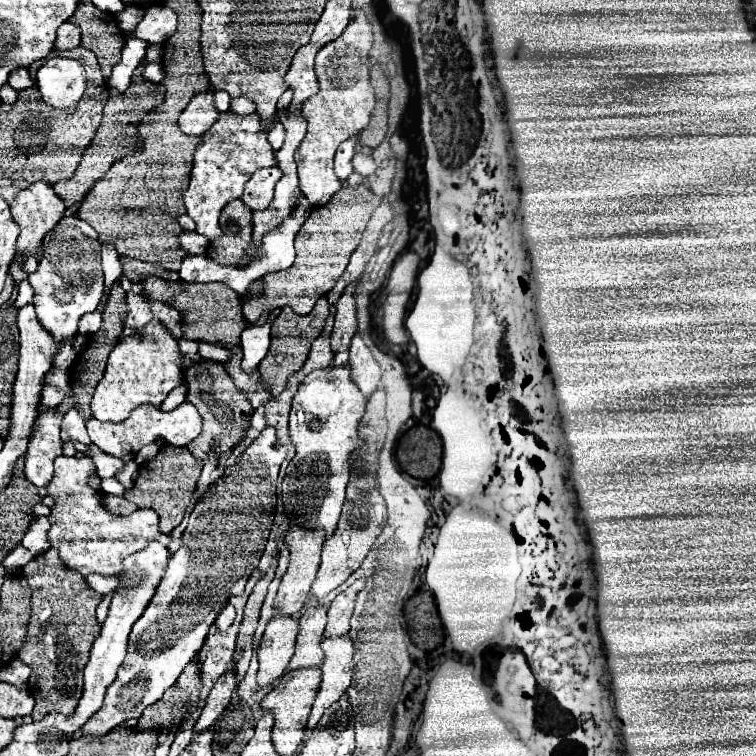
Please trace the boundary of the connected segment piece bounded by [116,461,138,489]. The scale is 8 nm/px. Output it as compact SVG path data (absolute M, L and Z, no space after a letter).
M130 461L116 477L120 479L120 483L126 487L126 489L130 489L132 485L134 485L134 479L136 479L136 473L138 473L138 465L134 463L134 461Z

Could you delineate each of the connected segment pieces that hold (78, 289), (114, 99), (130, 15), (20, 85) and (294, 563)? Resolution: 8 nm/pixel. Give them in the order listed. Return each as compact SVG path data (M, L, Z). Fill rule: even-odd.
M62 217L56 229L44 237L44 255L36 273L28 275L28 283L34 289L34 309L40 325L52 335L58 351L52 357L52 369L70 367L76 359L72 345L68 343L78 331L78 321L84 313L94 311L104 291L104 275L100 265L100 247L96 231L78 217Z
M144 61L136 67L136 71L132 75L132 83L130 83L130 87L124 93L120 93L116 89L110 91L110 99L106 101L104 113L102 113L102 123L96 129L96 135L94 135L92 143L82 151L80 165L74 169L72 177L70 179L62 179L62 181L58 181L58 183L52 185L54 191L56 191L56 195L62 197L62 201L64 201L66 207L74 207L76 203L82 203L84 193L92 187L92 183L96 179L102 177L102 173L106 173L108 165L112 161L116 161L116 159L126 157L128 153L132 153L134 143L138 141L136 139L136 123L142 119L144 113L152 111L154 107L158 107L164 101L164 87L162 85L154 85L150 81L144 81L142 67L144 67Z
M138 5L127 6L120 15L116 15L116 21L120 25L120 29L130 35L134 31L134 27L138 25L138 21L141 21L145 10Z
M14 69L12 73L10 73L10 77L8 77L8 85L12 85L16 91L20 91L20 89L26 89L26 87L32 87L32 79L30 79L30 75L28 75L28 69Z
M296 527L296 529L288 531L284 543L288 545L288 551L290 551L290 565L288 565L288 569L286 569L282 581L280 581L280 589L278 589L276 599L274 599L274 609L278 613L284 613L284 615L296 615L302 609L306 597L308 597L312 581L316 579L324 535L316 533L316 531L306 531L306 529Z

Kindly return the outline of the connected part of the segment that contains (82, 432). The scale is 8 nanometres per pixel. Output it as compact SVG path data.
M74 407L64 415L61 430L73 441L78 441L85 445L92 443L87 434L86 421Z

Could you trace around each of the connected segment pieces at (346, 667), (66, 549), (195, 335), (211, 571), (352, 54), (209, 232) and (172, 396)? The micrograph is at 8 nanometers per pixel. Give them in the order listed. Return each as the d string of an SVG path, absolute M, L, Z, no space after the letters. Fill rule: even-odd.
M332 637L332 639L322 639L320 643L324 651L322 659L322 683L318 689L318 695L314 699L308 723L306 723L306 735L316 727L318 719L322 717L324 709L328 709L332 703L336 703L346 689L352 683L352 641L348 637Z
M60 455L54 461L54 475L46 487L48 497L54 499L54 505L50 507L48 515L48 541L50 547L58 551L60 559L68 569L78 571L84 579L88 579L92 573L112 577L120 573L122 559L144 549L148 541L156 539L164 545L170 543L170 535L162 535L158 529L156 511L137 509L135 515L112 515L102 503L102 491L90 487L90 477L98 477L90 457Z
M146 277L144 295L150 299L158 299L162 303L172 305L182 315L182 337L194 341L212 341L224 345L238 345L240 333L244 329L242 323L242 305L240 297L224 283L186 283L186 281L164 281L160 277Z
M266 427L198 499L182 533L182 547L170 557L154 597L134 623L128 655L118 667L114 683L106 689L102 707L80 729L82 737L100 739L122 721L140 717L146 707L154 705L200 651L220 607L244 591L272 529L276 479L284 457L286 449L276 445L276 431Z
M364 13L350 21L344 33L326 43L316 55L316 77L318 77L318 93L312 95L304 107L302 115L308 123L308 131L300 149L296 151L298 163L298 179L300 191L312 205L324 205L332 199L336 189L340 189L342 181L334 175L334 153L342 141L352 135L358 135L370 121L370 111L374 109L374 93L370 85L370 49L372 49L372 31Z
M224 111L218 115L214 125L202 135L202 143L198 143L194 151L188 189L182 191L186 213L194 219L198 233L206 235L208 239L220 237L218 217L224 205L232 199L242 197L244 183L252 177L256 169L276 165L274 151L268 143L268 133L278 121L280 121L278 111L266 127L258 113L238 115L234 111Z
M184 383L176 387L169 393L167 398L161 405L160 409L163 412L169 412L185 401L186 401L186 384Z

